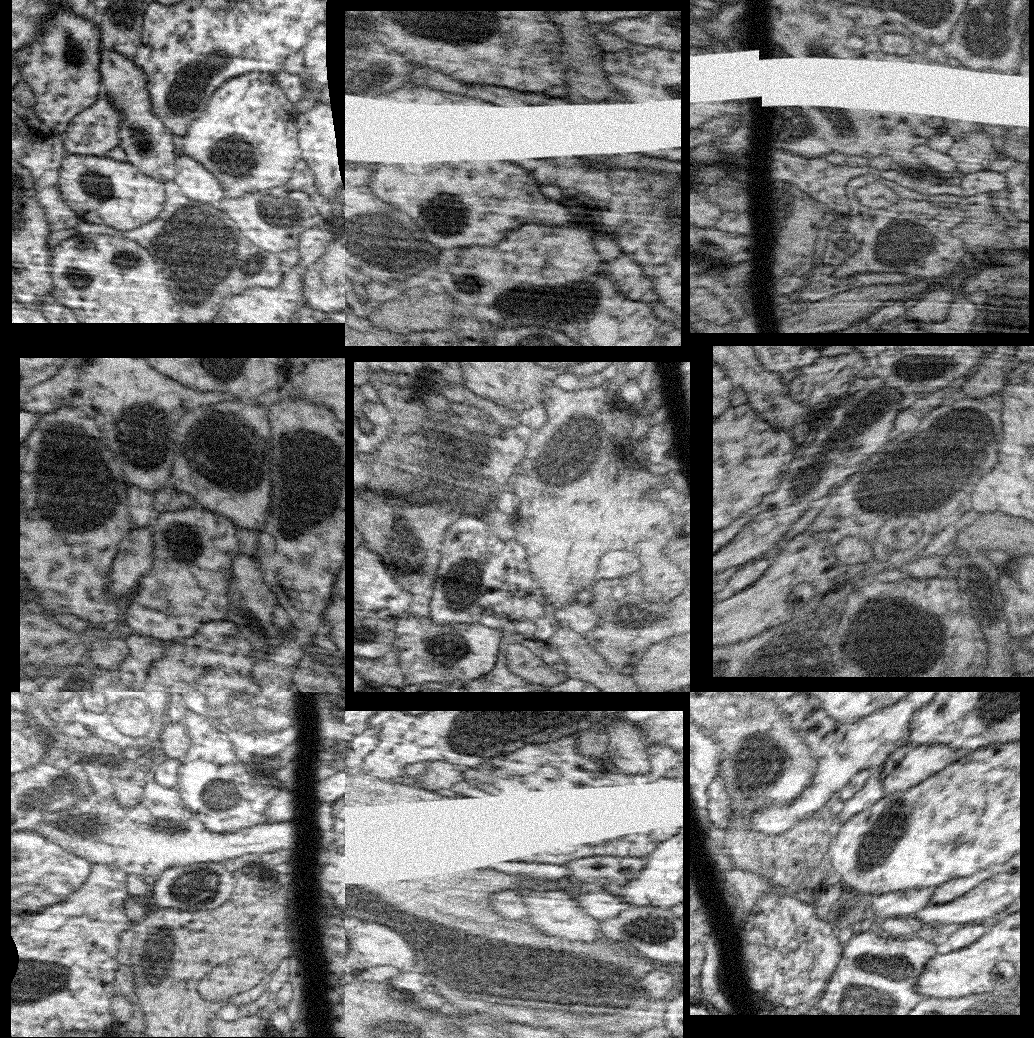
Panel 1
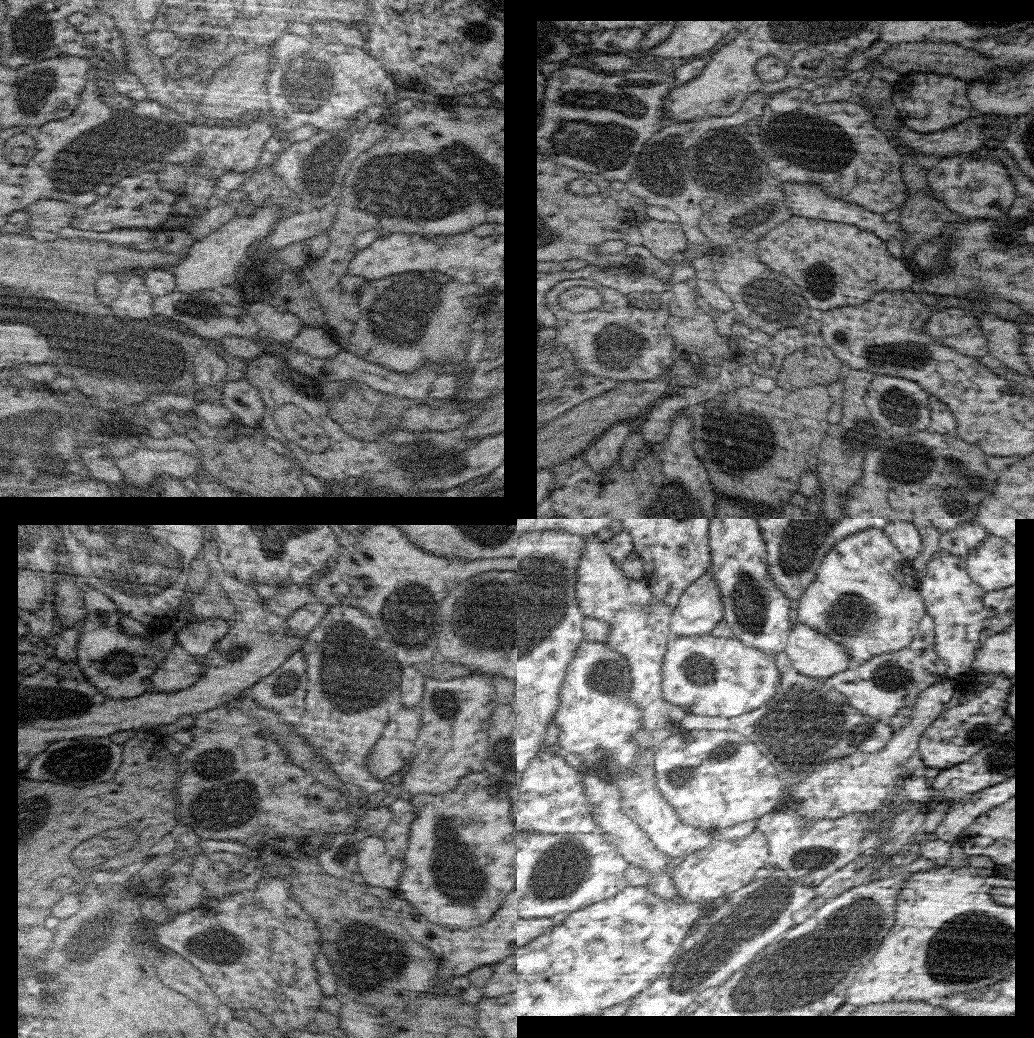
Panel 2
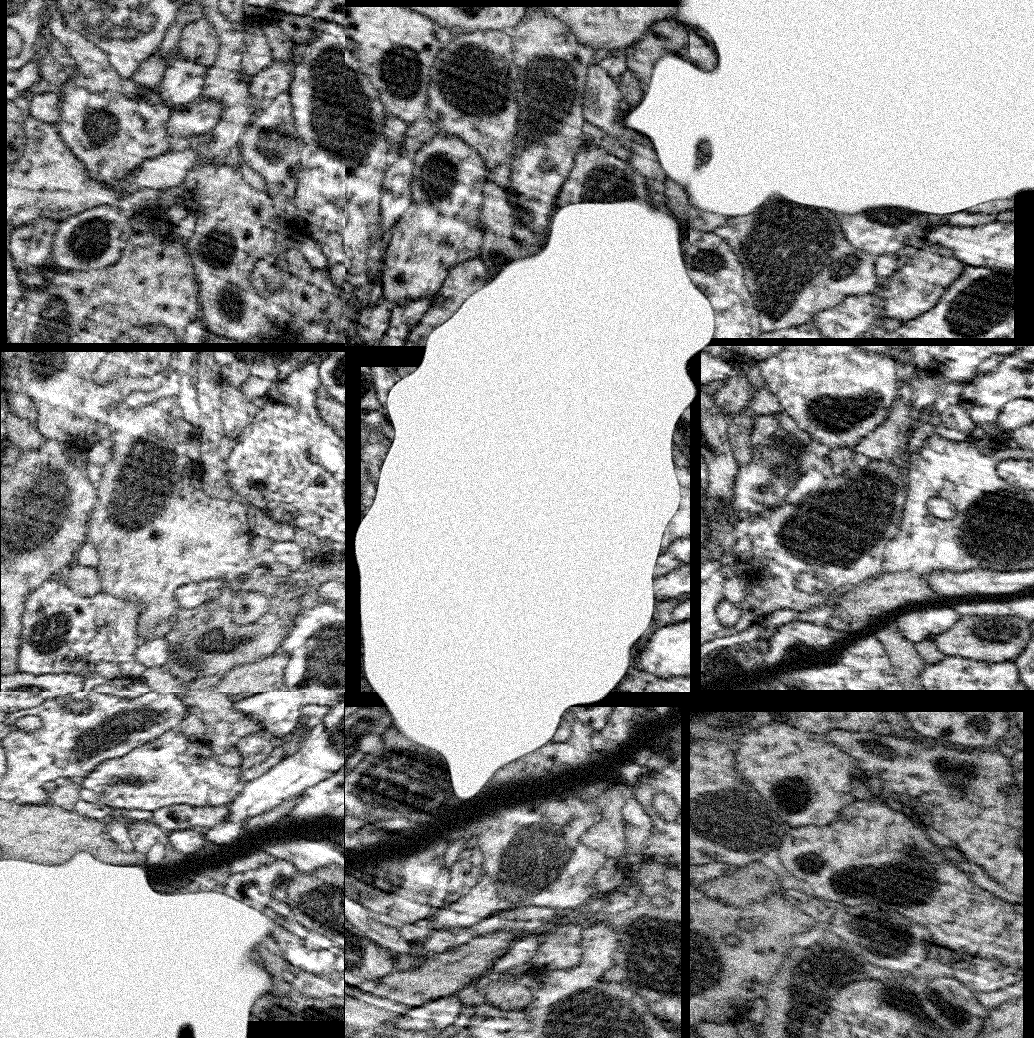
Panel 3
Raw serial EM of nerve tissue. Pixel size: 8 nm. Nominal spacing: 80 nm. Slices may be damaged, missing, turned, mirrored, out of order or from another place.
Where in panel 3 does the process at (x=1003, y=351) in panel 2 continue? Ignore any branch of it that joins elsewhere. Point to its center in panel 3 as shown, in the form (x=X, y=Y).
(x=961, y=794)

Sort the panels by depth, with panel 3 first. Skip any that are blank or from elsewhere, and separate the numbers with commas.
3, 1, 2

